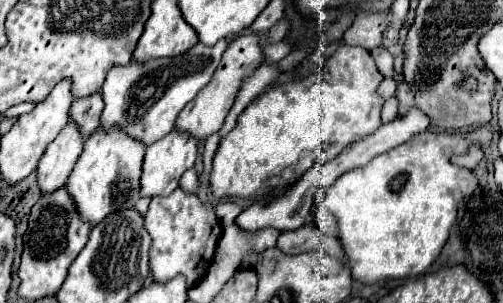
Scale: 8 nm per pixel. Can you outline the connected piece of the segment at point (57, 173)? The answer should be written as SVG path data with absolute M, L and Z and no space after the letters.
M69 121L63 127L63 131L55 137L55 141L49 143L47 151L43 153L37 165L37 179L41 191L55 191L57 187L65 185L81 151L83 151L81 131L77 131L75 123Z

